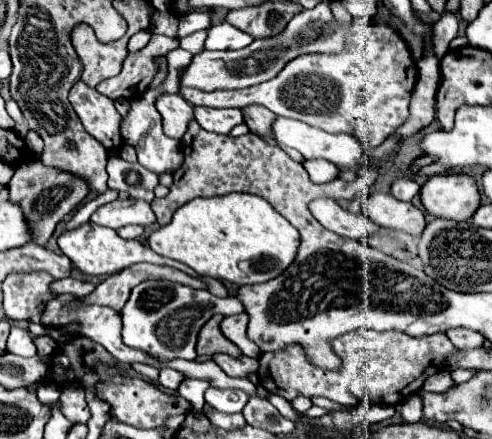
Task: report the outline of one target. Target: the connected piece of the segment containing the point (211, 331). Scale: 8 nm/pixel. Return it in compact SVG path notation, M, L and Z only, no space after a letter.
M214 315L200 331L198 335L198 345L196 345L196 353L198 355L212 355L212 353L228 353L232 357L240 355L240 349L236 345L232 345L220 331L220 323L222 323L222 315Z

